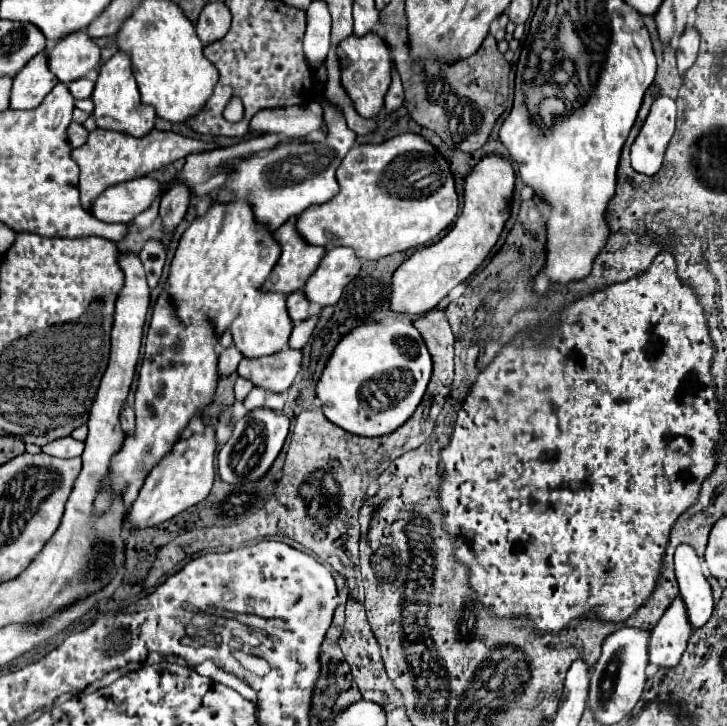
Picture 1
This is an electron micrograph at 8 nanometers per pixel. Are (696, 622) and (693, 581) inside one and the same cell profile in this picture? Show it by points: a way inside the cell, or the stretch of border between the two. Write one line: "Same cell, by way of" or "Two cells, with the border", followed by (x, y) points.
Same cell, by way of (697, 602)

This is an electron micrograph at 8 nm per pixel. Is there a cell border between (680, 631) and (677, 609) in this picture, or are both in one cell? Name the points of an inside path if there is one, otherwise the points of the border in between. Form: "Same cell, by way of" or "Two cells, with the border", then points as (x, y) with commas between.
Same cell, by way of (676, 620)

